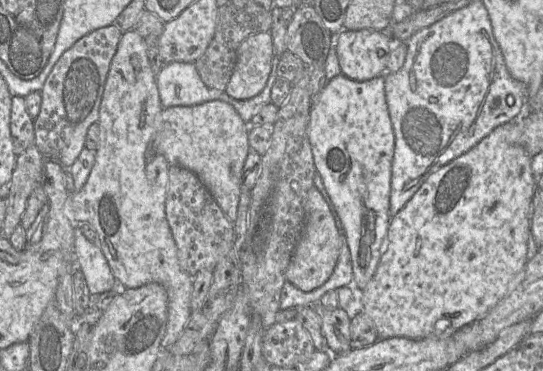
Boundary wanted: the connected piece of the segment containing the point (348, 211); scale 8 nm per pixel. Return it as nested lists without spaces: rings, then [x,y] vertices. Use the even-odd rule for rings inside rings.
[[[343,74],[335,76],[313,97],[308,124],[316,172],[322,177],[345,230],[353,268],[352,284],[354,293],[358,293],[358,299],[359,292],[365,289],[376,272],[391,220],[389,200],[395,135],[386,102],[384,81],[383,75],[367,81],[355,81]]]

